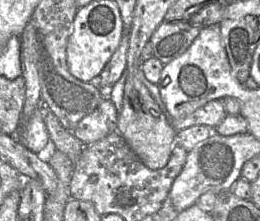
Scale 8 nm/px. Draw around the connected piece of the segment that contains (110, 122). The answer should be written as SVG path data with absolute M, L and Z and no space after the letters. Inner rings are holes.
M104 97L92 113L79 121L73 133L83 145L88 145L115 131L117 131L117 111L113 102Z

